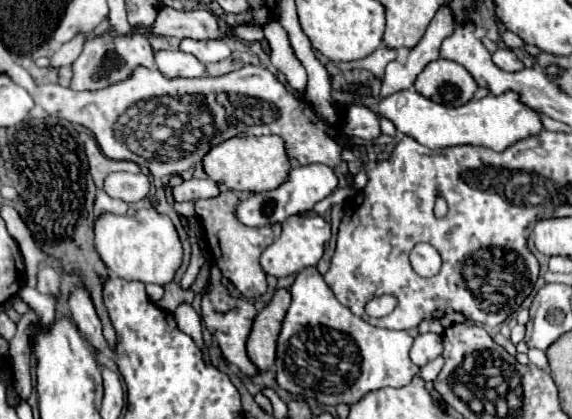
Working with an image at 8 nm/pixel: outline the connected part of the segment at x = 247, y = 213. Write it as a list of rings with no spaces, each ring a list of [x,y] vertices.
[[[305,165],[305,167],[293,167],[289,171],[289,179],[271,191],[253,193],[247,199],[241,199],[235,207],[235,217],[249,227],[267,227],[273,223],[283,223],[287,217],[297,213],[307,213],[313,209],[313,205],[327,195],[331,195],[337,189],[337,177],[331,167],[327,165]]]

